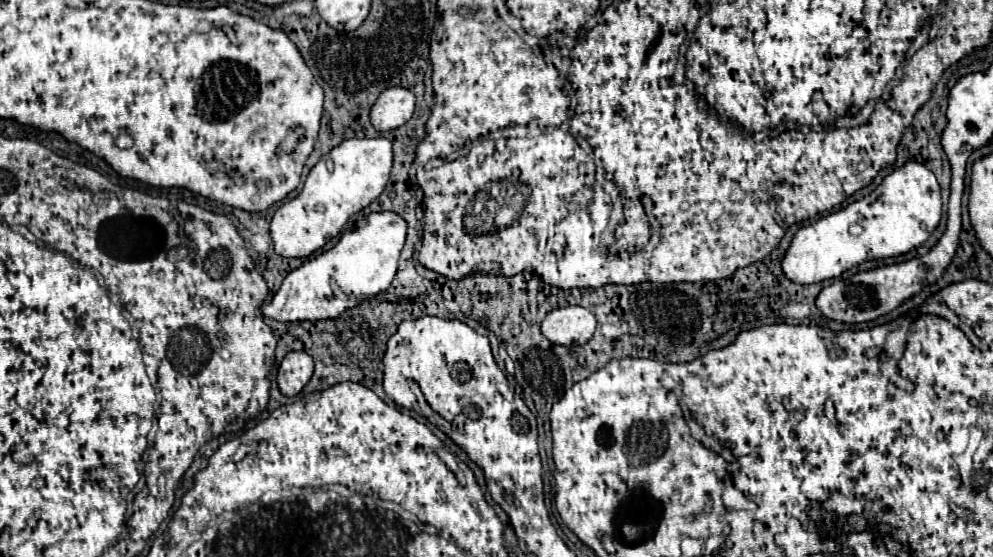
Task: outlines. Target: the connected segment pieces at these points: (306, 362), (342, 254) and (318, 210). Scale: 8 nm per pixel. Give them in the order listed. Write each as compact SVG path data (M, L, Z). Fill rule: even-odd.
M288 352L278 368L278 386L284 396L296 396L312 378L314 362L308 352Z
M370 214L368 222L362 228L344 232L334 248L306 260L300 268L292 270L284 278L274 298L262 306L262 314L278 322L314 322L342 316L348 308L354 308L368 298L374 298L392 284L404 240L406 222L398 214Z
M350 138L338 144L332 152L322 156L320 162L310 170L302 192L294 200L282 204L276 210L270 222L270 236L276 254L284 258L312 256L342 230L342 226L348 222L352 214L360 212L382 194L390 178L390 170L392 170L390 140Z

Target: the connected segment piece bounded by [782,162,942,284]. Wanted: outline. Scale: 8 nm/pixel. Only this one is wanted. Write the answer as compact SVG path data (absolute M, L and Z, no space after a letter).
M908 162L888 174L870 196L802 226L782 260L782 270L786 278L796 284L840 278L846 270L862 262L894 258L922 246L936 230L940 216L942 196L936 176L924 164Z

